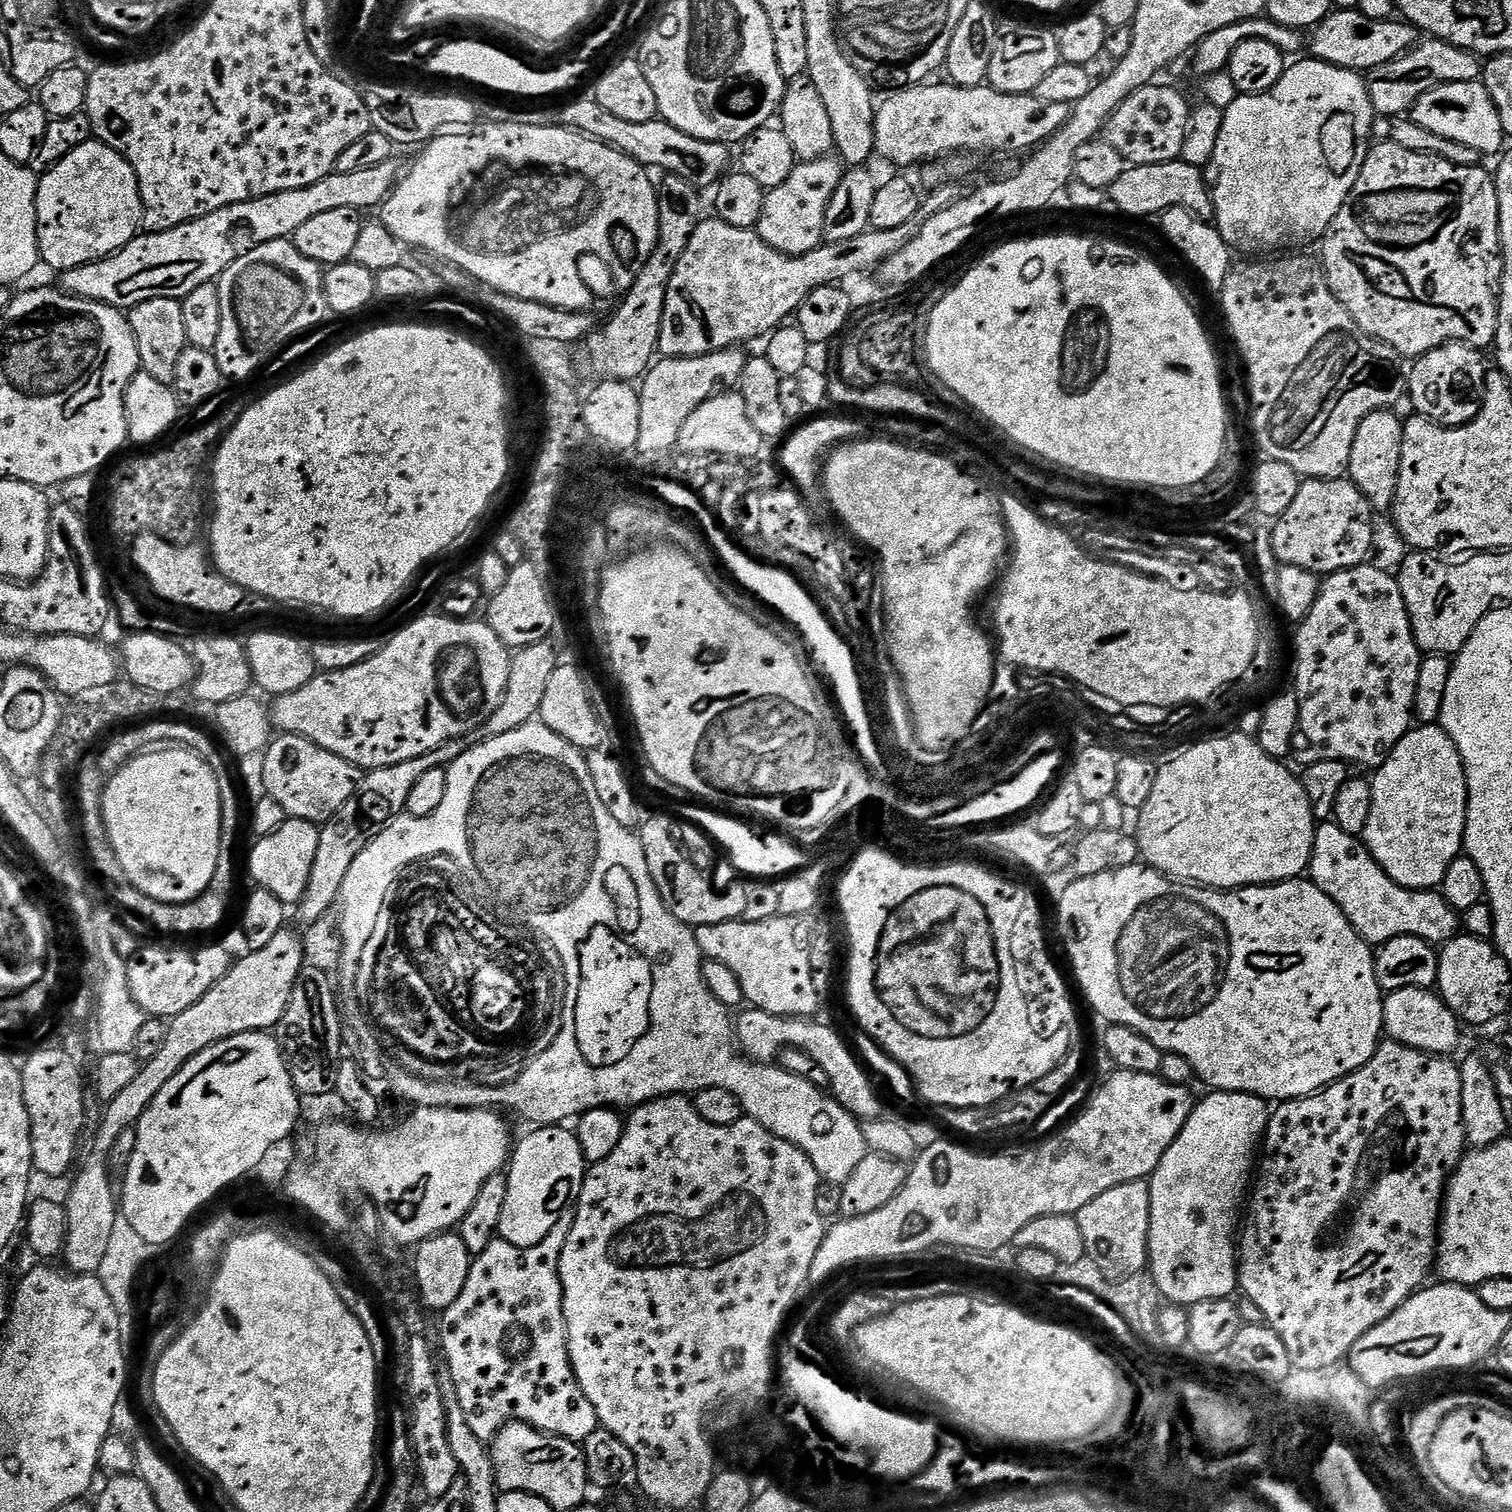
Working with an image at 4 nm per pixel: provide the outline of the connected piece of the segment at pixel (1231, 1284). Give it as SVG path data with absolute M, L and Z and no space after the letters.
M1215 1090L1207 1093L1209 1096L1204 1101L1197 1103L1193 1107L1190 1118L1186 1126L1174 1138L1170 1150L1162 1154L1162 1162L1153 1170L1150 1177L1150 1230L1148 1231L1148 1262L1150 1271L1153 1274L1154 1282L1157 1283L1158 1290L1163 1299L1168 1304L1179 1304L1181 1306L1191 1306L1198 1302L1210 1302L1211 1300L1227 1300L1238 1288L1238 1225L1242 1220L1242 1208L1240 1203L1245 1203L1246 1193L1250 1188L1250 1176L1248 1171L1253 1171L1254 1161L1258 1156L1258 1149L1261 1147L1264 1133L1268 1130L1268 1118L1270 1115L1269 1101L1260 1096L1251 1096L1245 1092L1217 1092Z

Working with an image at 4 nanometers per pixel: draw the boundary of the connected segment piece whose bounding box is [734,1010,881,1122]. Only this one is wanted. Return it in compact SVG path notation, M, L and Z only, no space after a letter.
M744 1010L739 1016L734 1024L734 1036L745 1057L757 1062L772 1062L777 1059L775 1056L779 1048L797 1048L824 1071L831 1095L851 1116L863 1122L875 1120L881 1115L880 1100L876 1097L863 1066L852 1057L851 1050L840 1041L840 1036L834 1029L827 1028L824 1024L815 1024L817 1021L812 1018L775 1016L759 1010Z

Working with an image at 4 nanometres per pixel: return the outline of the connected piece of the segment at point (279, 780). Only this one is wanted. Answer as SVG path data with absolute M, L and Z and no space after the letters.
M277 735L269 743L262 759L264 769L260 776L264 779L266 795L282 806L285 817L309 820L317 826L323 825L324 821L338 814L346 802L350 802L362 779L361 769L346 762L346 758L338 758L338 754L330 754L330 750L322 750L322 746L301 736Z

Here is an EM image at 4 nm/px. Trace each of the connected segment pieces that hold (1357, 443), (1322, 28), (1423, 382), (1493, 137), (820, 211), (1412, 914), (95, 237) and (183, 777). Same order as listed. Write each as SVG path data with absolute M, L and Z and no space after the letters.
M1385 410L1362 418L1362 426L1358 426L1358 434L1354 434L1354 446L1350 446L1347 479L1358 486L1358 490L1362 490L1362 494L1377 513L1387 513L1391 509L1398 490L1404 420L1396 417L1396 414L1395 411Z
M1333 10L1321 24L1317 24L1310 36L1311 55L1315 59L1333 64L1339 68L1349 68L1352 72L1367 74L1373 68L1396 60L1412 51L1418 43L1418 29L1400 18L1391 20L1371 20L1360 11L1342 12Z
M1443 344L1419 357L1406 376L1406 392L1419 415L1446 428L1461 428L1480 413L1486 367L1477 349L1468 344Z
M1480 80L1439 84L1437 88L1418 98L1418 102L1412 107L1410 119L1422 126L1422 130L1438 134L1438 138L1446 138L1462 146L1470 146L1470 150L1478 150L1484 158L1492 155L1495 157L1505 147L1503 144L1506 143L1506 137L1502 121L1498 118L1498 110Z
M835 155L797 163L782 186L765 191L762 218L758 218L754 229L762 242L782 254L794 257L810 254L810 250L825 243L826 208L830 206L834 190L838 190L838 182L842 182L845 171L845 165Z
M1335 822L1317 827L1310 865L1310 879L1346 914L1350 926L1369 945L1379 946L1390 938L1413 936L1433 946L1443 945L1458 932L1458 913L1436 890L1413 890L1394 882L1378 866L1363 839L1346 834Z
M95 138L78 146L78 150L66 154L62 162L47 169L36 185L36 237L40 258L45 265L48 263L50 267L57 268L60 274L83 264L93 264L95 260L105 260L125 248L141 231L143 218L144 203L130 162Z
M175 746L141 752L113 772L104 788L102 810L114 854L118 854L126 878L142 894L163 904L185 904L208 889L220 861L222 813L218 778L214 778L214 770L197 752Z

